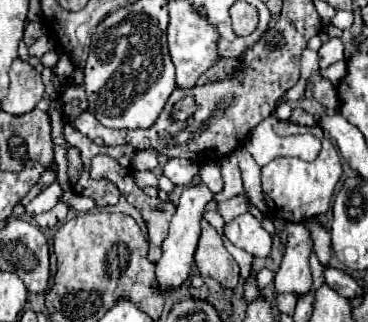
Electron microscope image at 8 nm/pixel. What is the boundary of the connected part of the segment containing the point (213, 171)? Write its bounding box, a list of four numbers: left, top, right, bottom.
[201,164,223,192]

